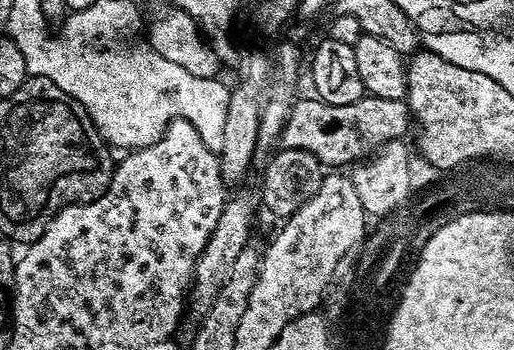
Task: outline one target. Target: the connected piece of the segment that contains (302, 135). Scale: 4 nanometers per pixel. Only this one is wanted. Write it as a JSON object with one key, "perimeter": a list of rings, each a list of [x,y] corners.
{"perimeter":[[[316,96],[308,97],[302,102],[294,101],[290,105],[289,119],[285,121],[285,127],[281,129],[279,142],[287,150],[306,150],[329,168],[345,168],[341,167],[345,165],[348,167],[350,164],[364,159],[378,144],[404,139],[406,137],[404,134],[408,132],[409,126],[411,130],[411,115],[409,107],[404,101],[396,102],[395,100],[366,96],[360,98],[355,104],[332,106]]]}

